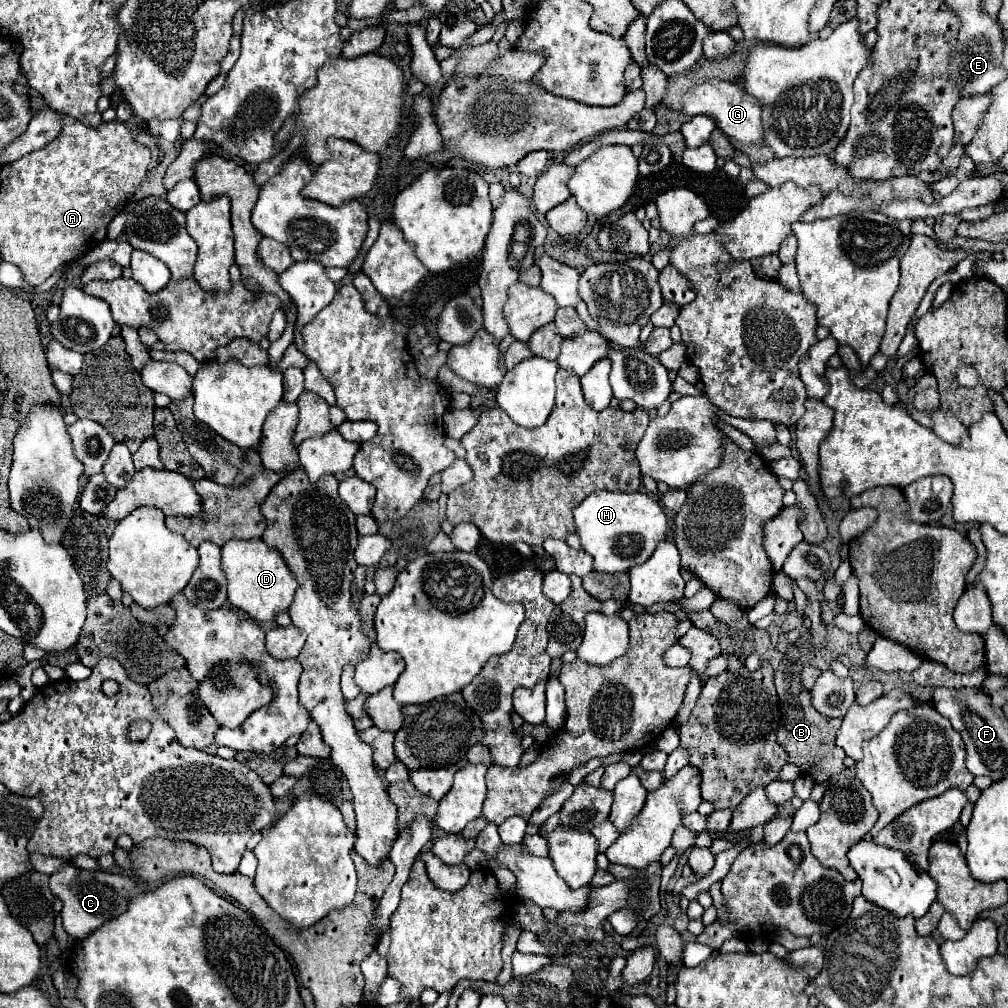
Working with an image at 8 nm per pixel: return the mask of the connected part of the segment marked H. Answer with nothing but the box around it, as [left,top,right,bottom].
[573,490,669,574]

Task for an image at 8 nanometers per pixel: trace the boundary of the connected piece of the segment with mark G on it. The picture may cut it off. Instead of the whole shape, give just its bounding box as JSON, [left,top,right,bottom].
[681,80,763,144]

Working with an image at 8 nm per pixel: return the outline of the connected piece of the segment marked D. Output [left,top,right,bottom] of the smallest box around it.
[221,540,297,622]

